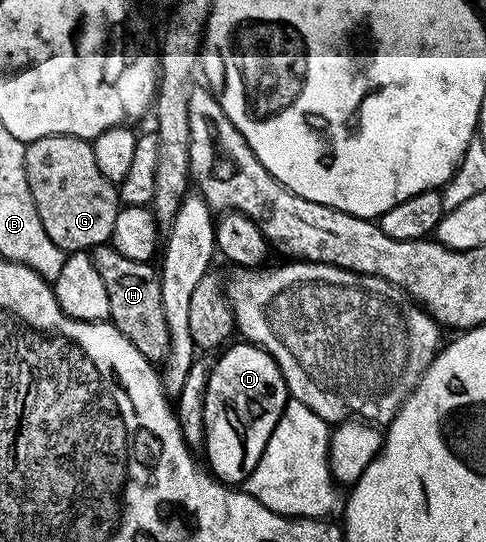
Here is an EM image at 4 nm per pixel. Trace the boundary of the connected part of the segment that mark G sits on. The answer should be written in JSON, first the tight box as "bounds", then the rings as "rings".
{"bounds":[25,134,121,254],"rings":[[[54,134],[46,138],[27,141],[25,150],[26,179],[30,193],[34,198],[42,227],[50,236],[50,241],[60,247],[66,254],[88,252],[99,244],[107,244],[114,234],[114,222],[121,210],[120,193],[117,185],[98,170],[98,162],[94,159],[94,150],[89,141],[77,136]]]}

